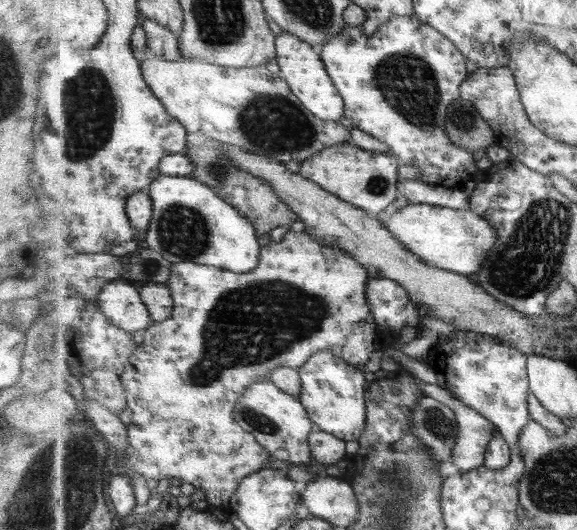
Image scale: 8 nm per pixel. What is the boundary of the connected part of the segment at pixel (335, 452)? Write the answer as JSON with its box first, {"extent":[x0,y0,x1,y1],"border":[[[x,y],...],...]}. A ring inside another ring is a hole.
{"extent":[309,429,348,465],"border":[[[315,429],[310,434],[309,443],[316,462],[334,465],[348,458],[345,441],[327,431]]]}

